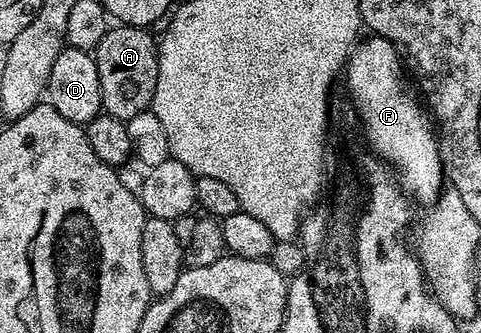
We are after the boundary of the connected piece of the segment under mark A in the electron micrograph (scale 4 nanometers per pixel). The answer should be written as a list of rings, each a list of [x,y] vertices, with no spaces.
[[[111,26],[94,48],[97,78],[101,78],[103,112],[124,122],[151,108],[157,90],[159,45],[146,28]]]

